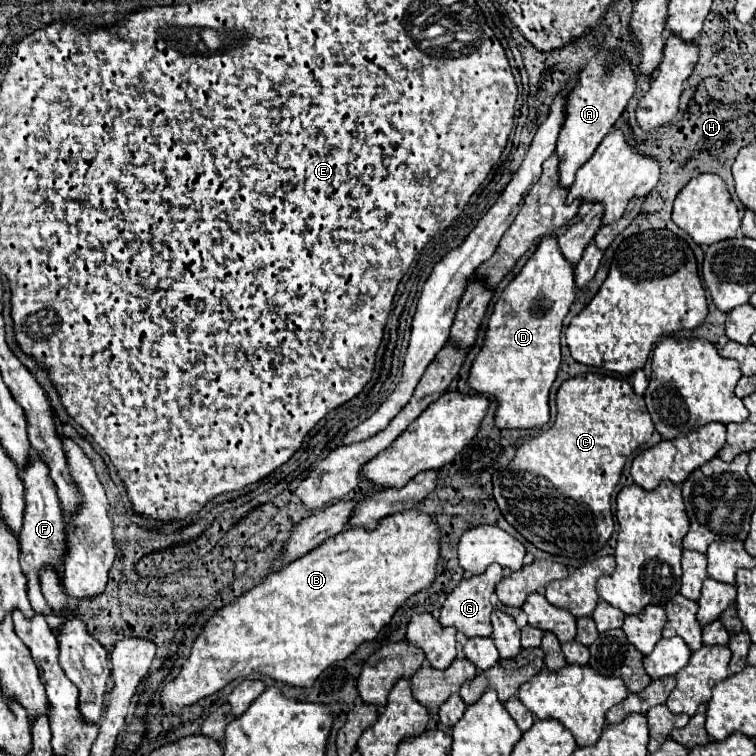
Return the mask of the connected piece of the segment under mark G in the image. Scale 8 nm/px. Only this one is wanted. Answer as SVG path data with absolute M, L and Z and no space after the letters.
M490 565L482 575L472 575L470 579L462 579L460 585L448 595L440 609L440 625L442 627L456 627L466 637L490 637L492 625L490 625L490 613L492 603L490 597L496 589L496 583L500 583L504 577L504 569L500 565Z

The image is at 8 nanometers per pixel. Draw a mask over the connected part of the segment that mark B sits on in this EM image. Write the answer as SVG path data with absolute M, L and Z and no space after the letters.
M424 471L400 489L388 487L368 499L358 501L354 517L348 523L350 529L328 539L326 545L320 545L320 549L314 549L284 569L268 575L252 591L216 611L198 635L180 675L172 683L164 685L164 711L180 711L202 697L214 695L238 677L272 677L294 687L312 687L326 667L346 659L362 643L376 639L380 629L390 623L392 615L404 605L408 597L428 589L436 581L436 567L440 559L440 527L428 513L414 509L436 489L436 481L438 471Z

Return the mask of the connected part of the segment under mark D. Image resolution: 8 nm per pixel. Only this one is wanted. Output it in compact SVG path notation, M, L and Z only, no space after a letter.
M546 237L524 269L510 281L488 321L484 347L476 355L468 385L498 399L496 425L534 429L550 419L548 395L560 369L560 329L576 295L574 265L564 259L558 239Z

